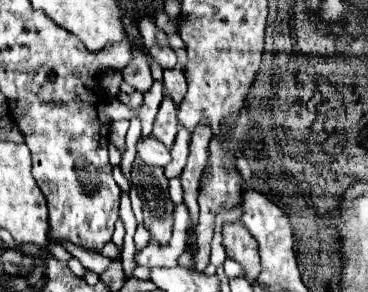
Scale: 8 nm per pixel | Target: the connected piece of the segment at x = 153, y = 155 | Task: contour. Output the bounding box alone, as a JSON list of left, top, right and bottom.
[136,134,172,166]

